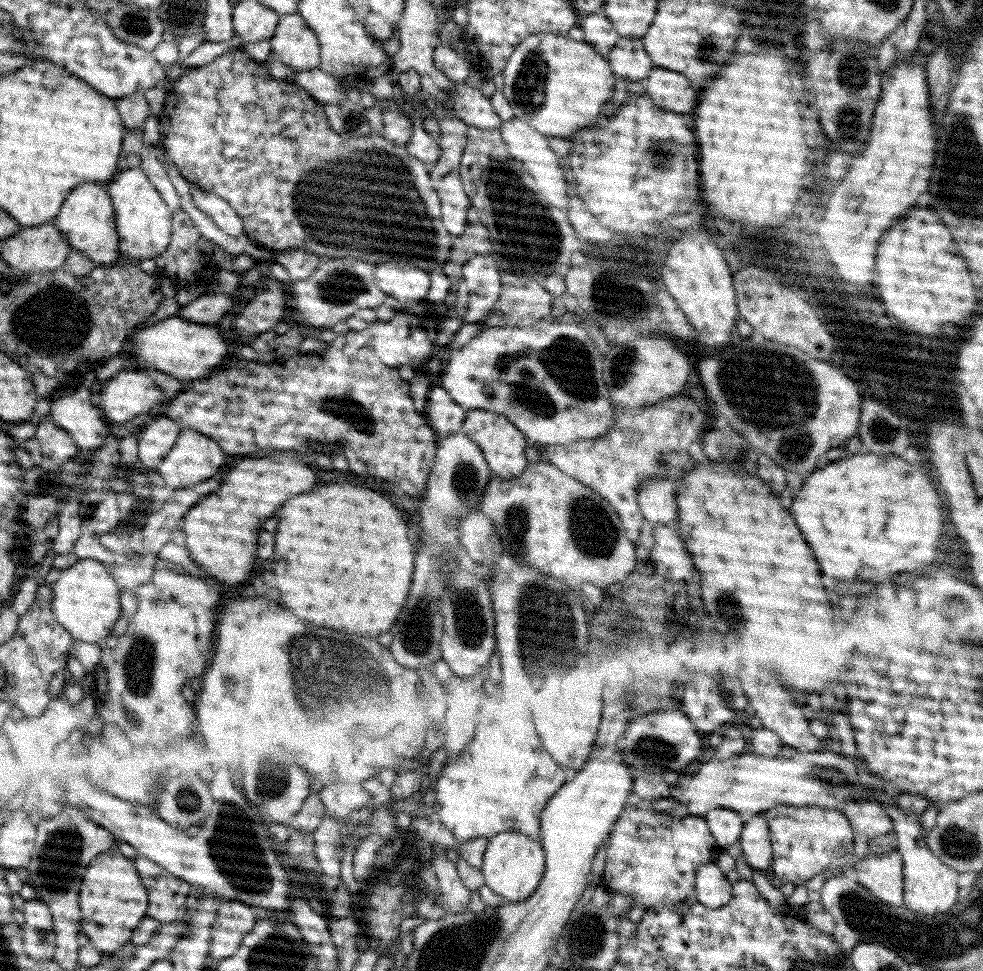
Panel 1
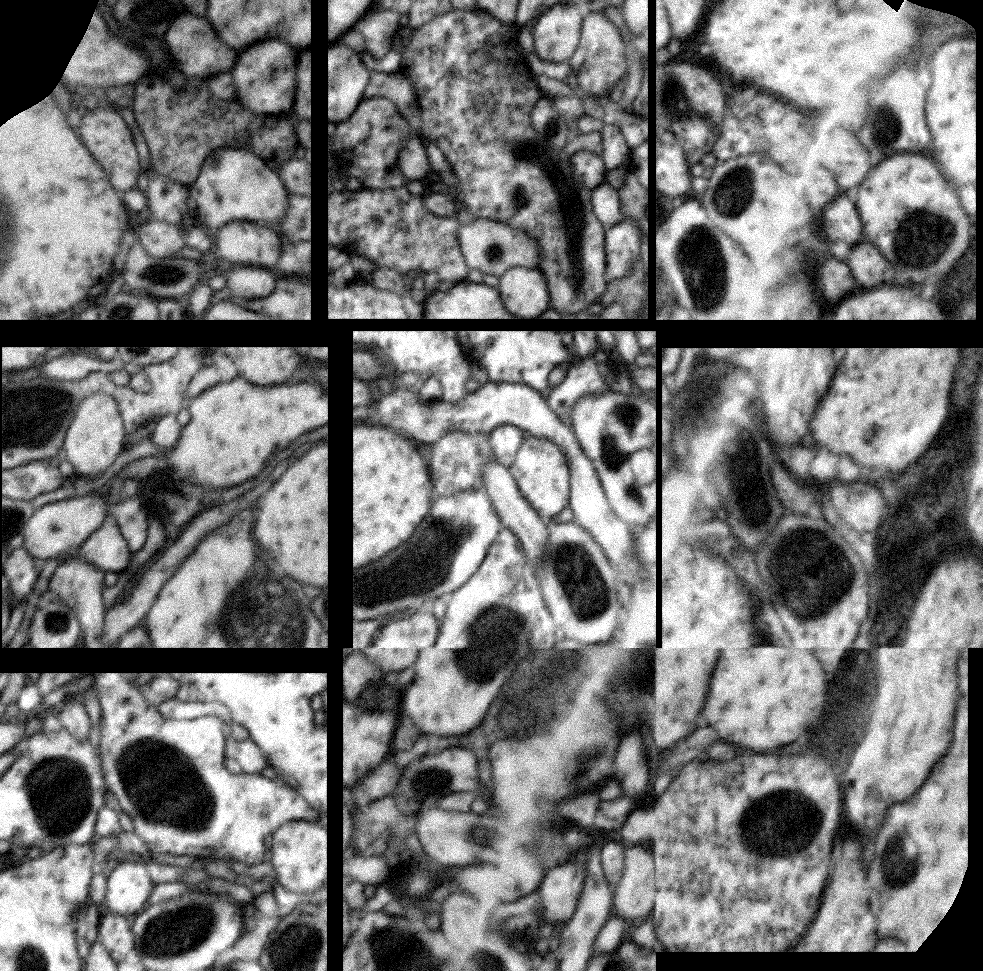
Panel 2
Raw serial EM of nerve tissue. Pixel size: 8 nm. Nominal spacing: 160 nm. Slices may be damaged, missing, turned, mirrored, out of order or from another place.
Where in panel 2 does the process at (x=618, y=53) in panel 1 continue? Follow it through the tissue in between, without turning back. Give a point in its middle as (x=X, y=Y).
(x=841, y=220)

